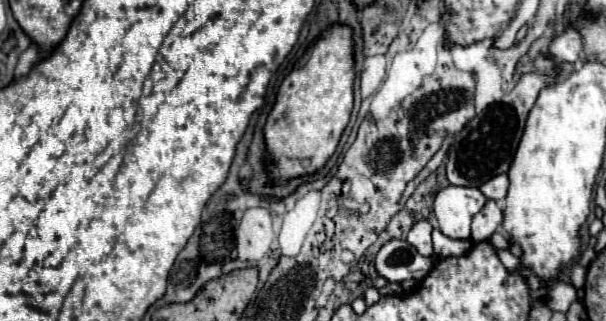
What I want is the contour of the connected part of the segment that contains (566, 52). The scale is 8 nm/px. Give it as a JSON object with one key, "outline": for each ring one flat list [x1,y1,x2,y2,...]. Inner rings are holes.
{"outline":[[565,29,561,35,557,35,547,49,547,57,553,59,555,65,561,63,577,63,579,61,579,51,581,51,581,35,575,29]]}

